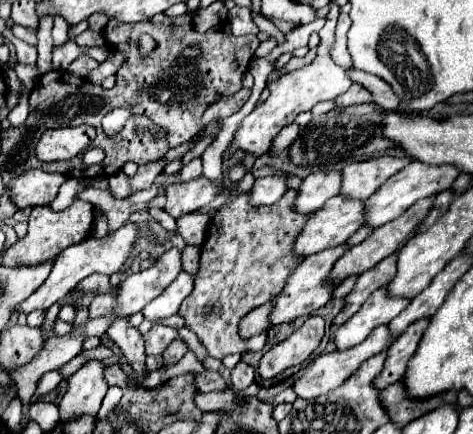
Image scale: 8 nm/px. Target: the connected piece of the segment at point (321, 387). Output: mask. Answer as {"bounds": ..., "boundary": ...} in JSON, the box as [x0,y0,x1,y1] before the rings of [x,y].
{"bounds":[292,325,390,399],"boundary":[[[386,325],[376,327],[376,329],[372,331],[372,335],[370,335],[366,341],[362,341],[360,345],[356,345],[356,347],[348,349],[348,351],[332,351],[332,353],[324,353],[324,355],[320,355],[320,357],[316,357],[316,359],[308,365],[308,369],[294,381],[294,387],[292,387],[292,389],[294,389],[294,393],[296,393],[298,397],[302,397],[302,399],[314,399],[314,397],[318,397],[318,395],[324,395],[324,393],[336,389],[338,385],[342,385],[364,361],[368,361],[370,357],[374,357],[374,355],[378,355],[380,351],[388,349],[388,345],[390,345],[388,327],[386,327]]]}

